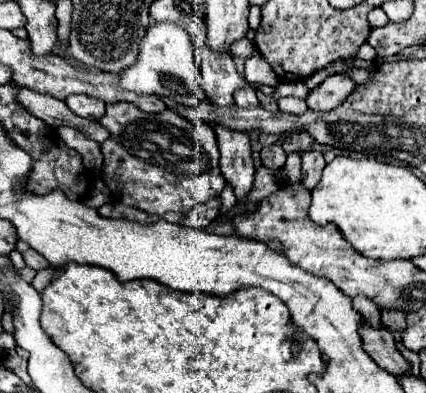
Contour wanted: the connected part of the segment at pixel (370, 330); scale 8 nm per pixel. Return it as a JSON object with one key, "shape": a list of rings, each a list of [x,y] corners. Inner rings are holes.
{"shape":[[[364,322],[360,326],[360,336],[362,336],[362,348],[380,368],[384,368],[394,376],[398,372],[410,370],[410,364],[406,362],[406,358],[396,350],[394,336],[386,328],[374,328]]]}

